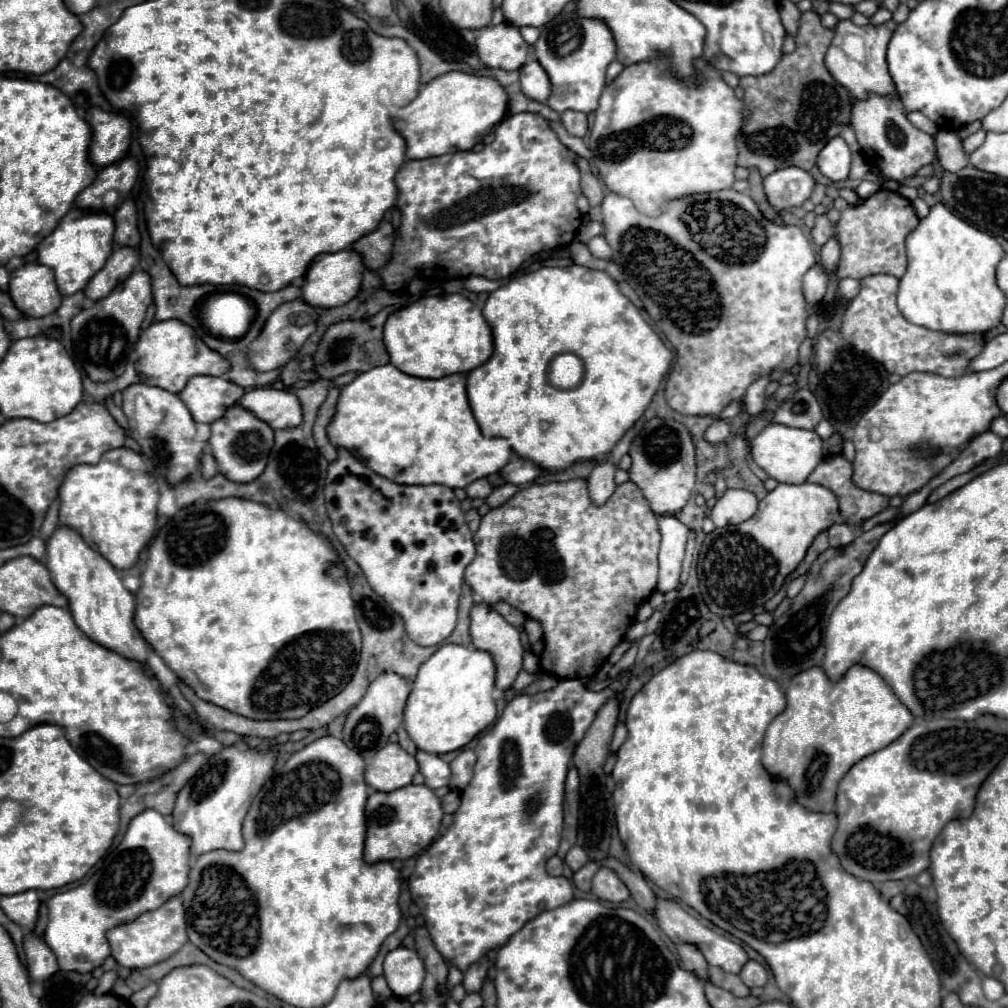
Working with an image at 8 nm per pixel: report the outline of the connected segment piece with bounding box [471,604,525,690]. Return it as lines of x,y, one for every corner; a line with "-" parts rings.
475,604
471,610
471,640
473,646
479,650
485,650
493,656
495,666
497,666
497,688
499,690
509,690
523,666
523,646
519,640
519,630
513,628
509,622
505,622
505,618
491,608
489,604

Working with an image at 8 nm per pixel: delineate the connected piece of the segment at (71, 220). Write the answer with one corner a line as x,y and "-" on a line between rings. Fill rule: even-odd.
81,208
69,210
59,226
39,244
39,262
53,268
57,286
63,296
75,294
105,266
113,250
113,216
107,212
85,212

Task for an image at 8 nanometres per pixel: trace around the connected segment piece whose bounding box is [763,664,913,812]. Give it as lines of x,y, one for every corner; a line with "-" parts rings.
853,664
839,682
833,682
821,666
809,668
793,676
785,694
787,708
769,724
765,732
763,766
773,776
787,780
795,792
797,802
815,812
833,812
837,784
847,774
847,770
861,758
889,746
913,722
913,714
909,708
905,708
905,704
901,704
887,682
875,670
861,664

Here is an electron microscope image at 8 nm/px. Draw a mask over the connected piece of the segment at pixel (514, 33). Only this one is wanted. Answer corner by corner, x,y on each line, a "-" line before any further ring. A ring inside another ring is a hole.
501,22
497,26
485,26
475,38
479,60
491,68
517,70
527,60
529,44
523,40
517,26

